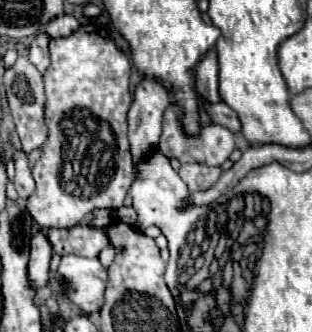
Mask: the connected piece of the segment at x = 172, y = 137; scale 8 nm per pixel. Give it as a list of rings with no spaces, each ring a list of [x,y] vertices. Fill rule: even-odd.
[[[171,103],[171,107],[165,111],[163,115],[163,135],[161,135],[161,143],[159,143],[159,151],[165,155],[165,157],[175,157],[179,159],[181,163],[191,163],[191,161],[197,161],[197,163],[205,163],[205,165],[213,165],[213,167],[221,167],[229,155],[233,153],[235,149],[235,135],[227,129],[227,127],[221,127],[221,125],[207,125],[201,129],[201,133],[197,137],[187,137],[181,129],[181,123],[179,123],[179,107]]]

